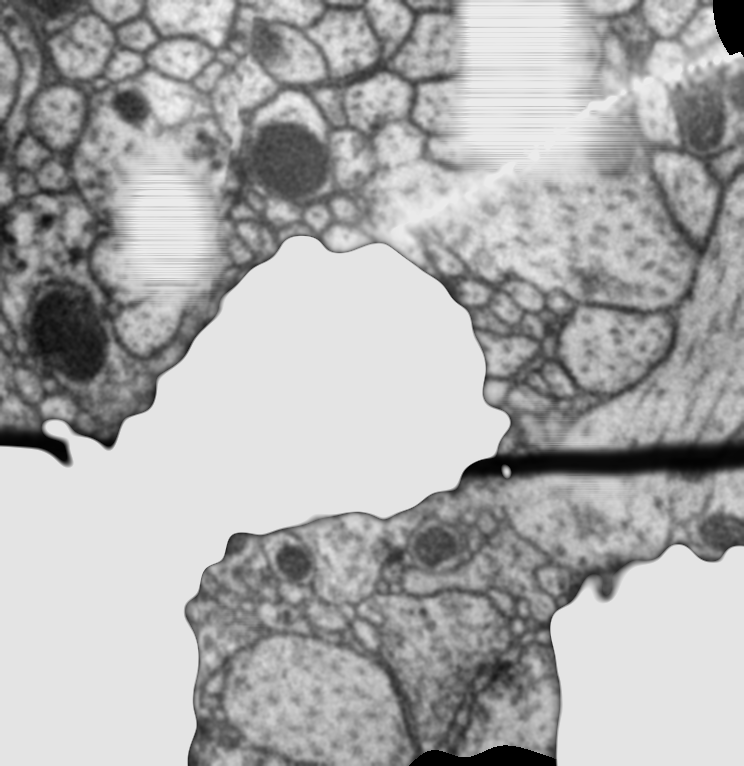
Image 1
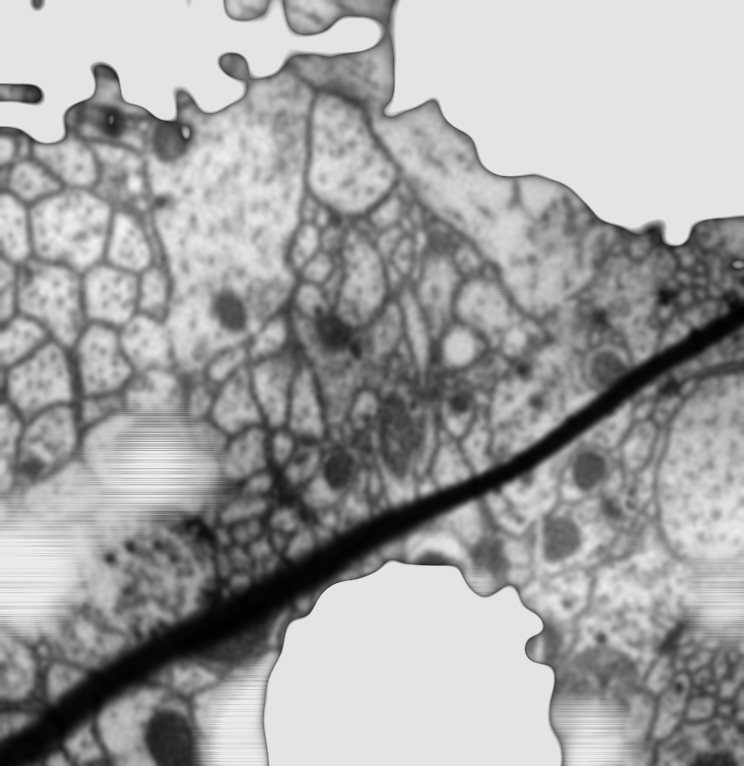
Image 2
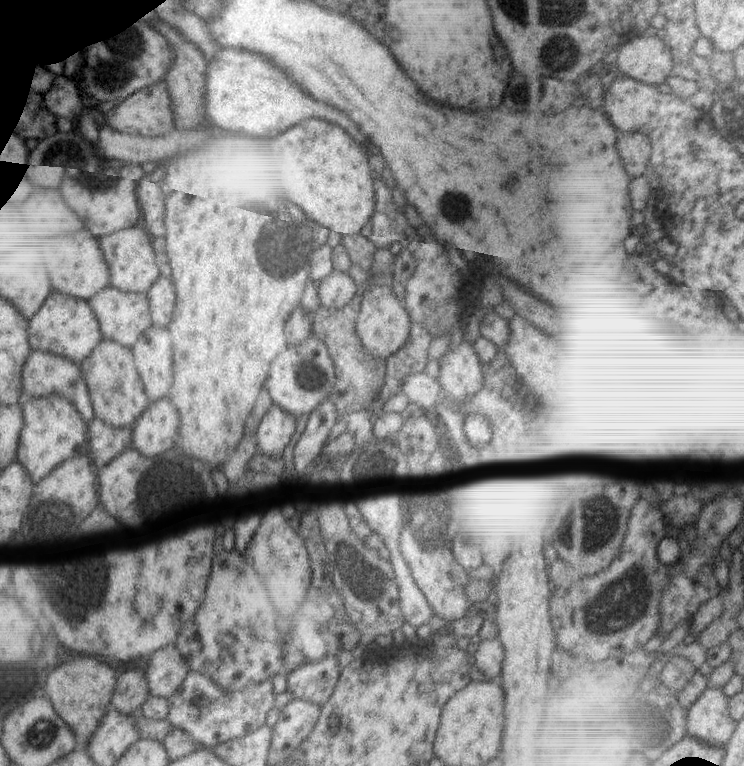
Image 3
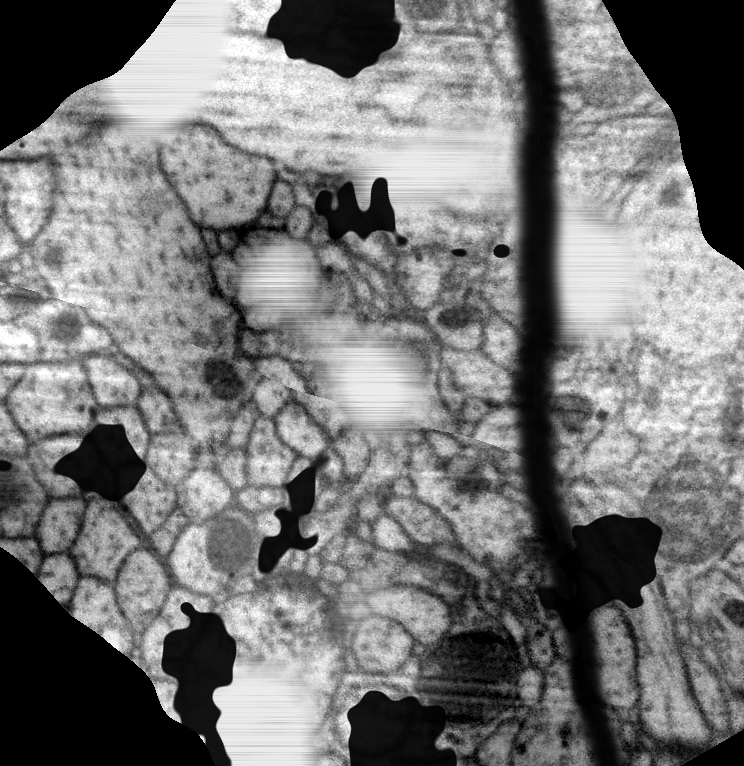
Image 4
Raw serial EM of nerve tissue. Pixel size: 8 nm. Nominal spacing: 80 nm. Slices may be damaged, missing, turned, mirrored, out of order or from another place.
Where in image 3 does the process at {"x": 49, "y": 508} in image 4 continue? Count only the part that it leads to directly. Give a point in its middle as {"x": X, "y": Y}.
{"x": 42, "y": 374}

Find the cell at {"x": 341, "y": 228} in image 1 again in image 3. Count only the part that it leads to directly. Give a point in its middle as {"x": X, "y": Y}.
{"x": 272, "y": 436}

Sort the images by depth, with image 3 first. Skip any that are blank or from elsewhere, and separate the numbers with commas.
3, 1, 2, 4

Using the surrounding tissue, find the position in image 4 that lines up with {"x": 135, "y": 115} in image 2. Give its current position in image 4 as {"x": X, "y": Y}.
{"x": 15, "y": 261}

